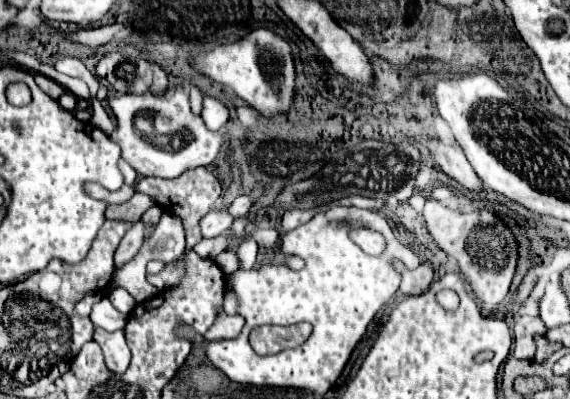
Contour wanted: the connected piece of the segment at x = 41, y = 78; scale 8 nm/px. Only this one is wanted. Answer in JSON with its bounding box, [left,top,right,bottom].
[34,73,65,100]

